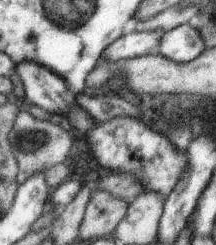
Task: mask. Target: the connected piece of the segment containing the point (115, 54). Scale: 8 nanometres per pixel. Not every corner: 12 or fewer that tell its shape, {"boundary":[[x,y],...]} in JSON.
{"boundary":[[127,31],[96,60],[129,61],[158,45],[164,34]]}

